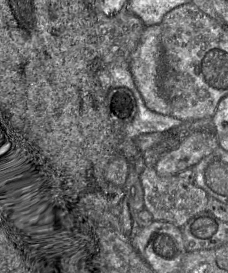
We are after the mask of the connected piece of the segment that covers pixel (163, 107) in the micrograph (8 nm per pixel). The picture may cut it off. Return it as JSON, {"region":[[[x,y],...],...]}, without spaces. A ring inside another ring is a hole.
{"region":[[[160,24],[146,26],[129,58],[128,69],[146,107],[153,112],[170,115],[170,105],[160,86],[162,66]]]}

